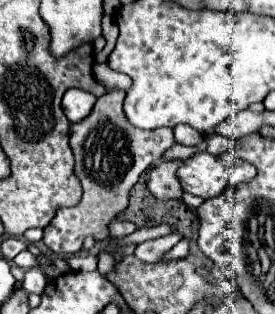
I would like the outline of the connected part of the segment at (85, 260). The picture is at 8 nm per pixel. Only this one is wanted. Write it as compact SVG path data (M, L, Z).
M68 256L66 258L66 264L70 264L72 266L72 270L74 272L78 272L78 270L96 270L96 256Z

